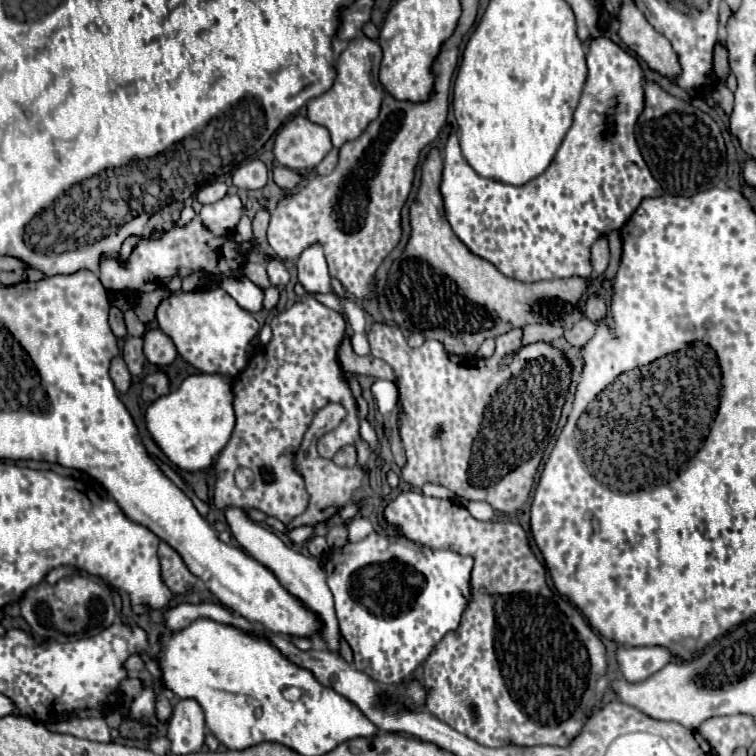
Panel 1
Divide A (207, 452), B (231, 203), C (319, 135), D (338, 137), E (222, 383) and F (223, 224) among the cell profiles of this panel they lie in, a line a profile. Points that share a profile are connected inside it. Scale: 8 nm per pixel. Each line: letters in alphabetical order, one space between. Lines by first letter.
A E
B F
C
D

